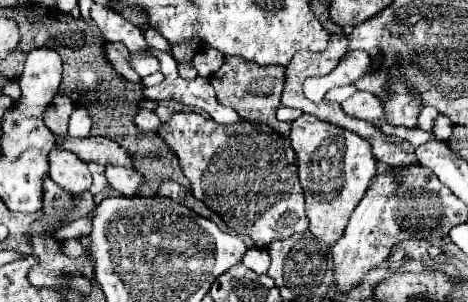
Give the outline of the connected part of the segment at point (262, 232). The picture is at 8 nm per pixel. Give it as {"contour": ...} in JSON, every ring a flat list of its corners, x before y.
{"contour":[[176,112,172,118,158,128,158,136,176,154,182,172,192,184,194,198,202,200,210,210,214,210,236,234,244,234,254,240,258,248,266,248,272,240,290,238,308,230,308,218,304,208,304,192,298,182,296,154,288,140,270,130,270,126,240,122,232,126,216,124,196,112]]}

